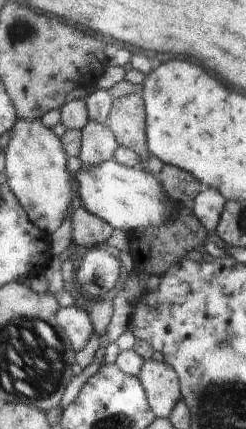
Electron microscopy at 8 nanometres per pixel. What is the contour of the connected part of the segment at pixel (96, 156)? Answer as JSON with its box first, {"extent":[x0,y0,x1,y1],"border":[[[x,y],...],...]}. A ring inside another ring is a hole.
{"extent":[77,121,118,169],"border":[[[89,121],[81,129],[81,148],[77,155],[84,169],[97,166],[113,157],[118,147],[117,138],[108,123]]]}

